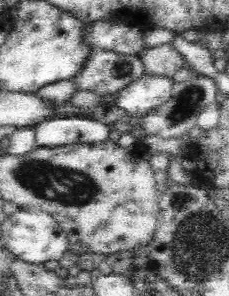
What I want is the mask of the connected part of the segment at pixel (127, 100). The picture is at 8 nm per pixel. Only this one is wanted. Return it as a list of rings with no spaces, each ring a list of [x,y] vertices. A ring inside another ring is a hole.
[[[146,77],[130,82],[111,100],[111,104],[122,109],[130,119],[143,119],[158,105],[170,99],[174,85],[173,79],[165,77]]]

